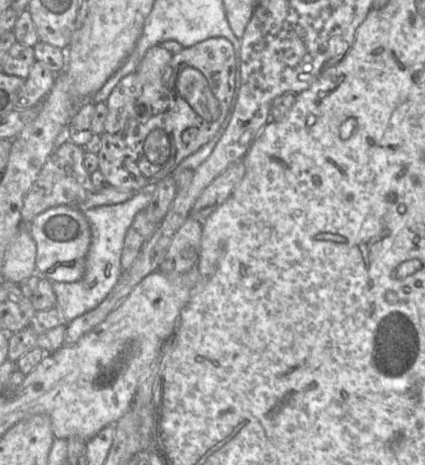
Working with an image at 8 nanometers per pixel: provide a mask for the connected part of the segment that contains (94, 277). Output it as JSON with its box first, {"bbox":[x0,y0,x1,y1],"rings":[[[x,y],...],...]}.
{"bbox":[52,191,152,324],"rings":[[[140,191],[123,203],[81,211],[91,229],[91,244],[86,258],[84,276],[77,282],[52,282],[52,289],[56,295],[55,308],[65,324],[96,308],[116,285],[122,274],[121,254],[126,232],[135,215],[146,209],[151,199],[152,193]]]}

